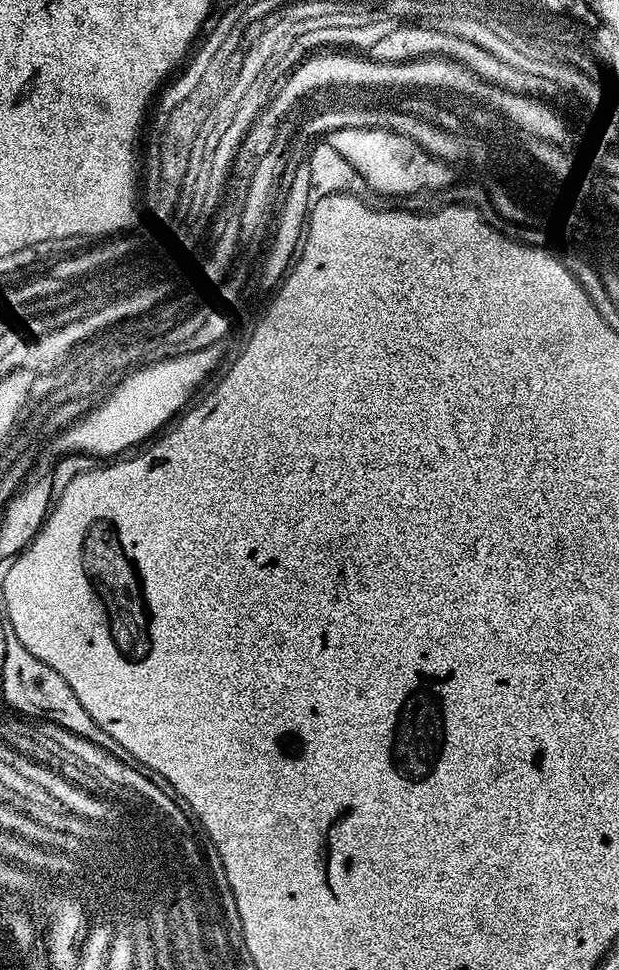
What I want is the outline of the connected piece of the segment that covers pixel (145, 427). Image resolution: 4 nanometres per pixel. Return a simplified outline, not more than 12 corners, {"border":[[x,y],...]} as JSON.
{"border":[[188,350],[129,371],[47,459],[124,452],[159,433],[215,370]]}

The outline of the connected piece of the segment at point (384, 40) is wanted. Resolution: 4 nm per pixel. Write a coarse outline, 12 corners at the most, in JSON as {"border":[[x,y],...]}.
{"border":[[430,28],[388,31],[370,46],[374,62],[447,57],[485,82],[528,96],[546,78],[490,54],[472,41]]}

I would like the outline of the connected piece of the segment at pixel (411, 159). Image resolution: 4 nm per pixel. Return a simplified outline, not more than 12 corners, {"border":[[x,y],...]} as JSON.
{"border":[[383,128],[330,130],[329,146],[369,189],[448,188],[450,162]]}

